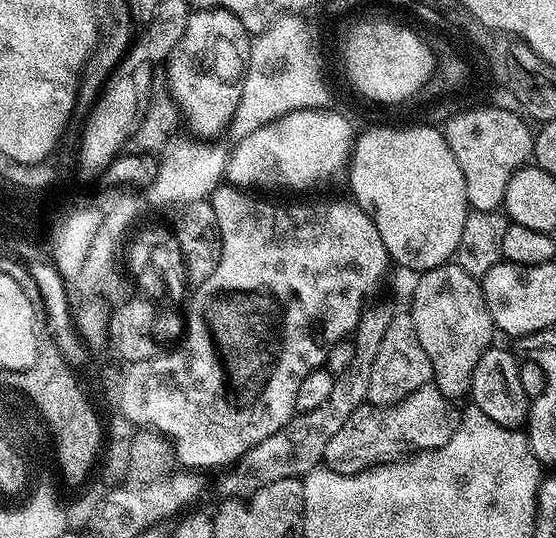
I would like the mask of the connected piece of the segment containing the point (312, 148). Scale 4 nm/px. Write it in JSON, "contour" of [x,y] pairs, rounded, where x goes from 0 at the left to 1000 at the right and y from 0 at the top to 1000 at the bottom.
{"contour":[[[599,201],[574,204],[532,204],[507,219],[496,219],[487,230],[466,238],[459,245],[439,251],[433,266],[410,288],[401,318],[403,329],[428,349],[462,349],[491,353],[507,346],[513,353],[556,353],[606,322],[619,318],[631,299],[638,240],[613,212],[604,212]]]}

